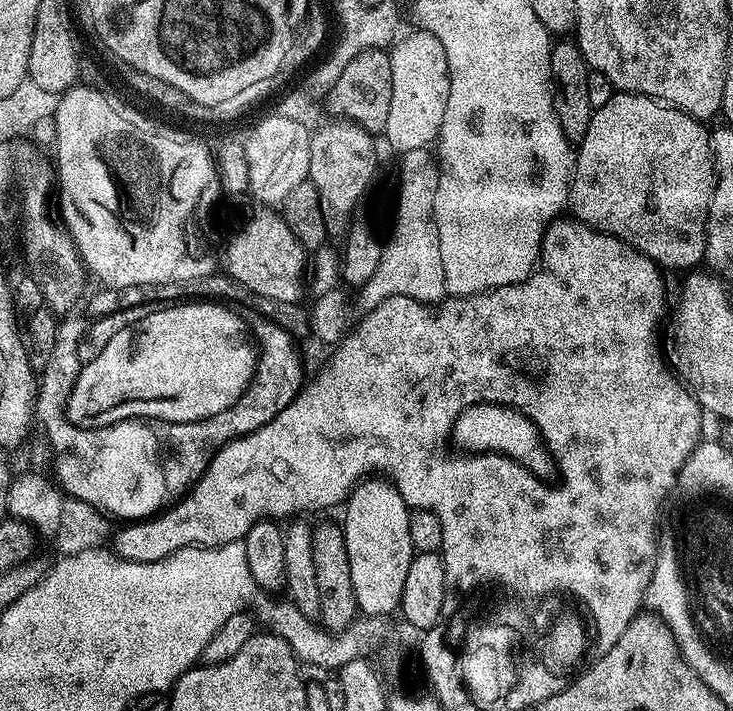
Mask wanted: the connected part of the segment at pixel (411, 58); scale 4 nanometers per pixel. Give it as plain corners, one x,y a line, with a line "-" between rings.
413,29
389,51
392,74
392,101
383,130
384,138
397,153
429,147
440,135
442,117
446,112
450,82
446,50
442,42
424,29

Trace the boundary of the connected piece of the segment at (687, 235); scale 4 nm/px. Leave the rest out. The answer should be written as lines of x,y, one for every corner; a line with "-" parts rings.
617,91
610,98
610,102
606,102
606,106
593,111
590,126
586,130
586,134
578,141
578,147
575,149
576,167
572,173
570,189
571,215
587,228
593,228
595,232
606,232
609,236
617,236
619,240
626,242
630,247
646,254
646,258
659,264
661,269
695,269
699,265
696,263
701,263
704,260
704,247
706,246
704,233
708,223
708,207
716,189
716,168
712,165
712,151
708,145
708,134
709,129
701,121
686,114
681,108
673,108
659,100
653,100
651,96
640,96
636,92

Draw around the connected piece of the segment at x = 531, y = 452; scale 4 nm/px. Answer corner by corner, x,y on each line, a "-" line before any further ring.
471,404
459,413
452,426
450,433
453,445
456,444
459,451
468,454
497,454
507,456
517,464
524,466
525,469
537,479
545,482
551,481
551,477
555,477
558,466
552,457
551,452
545,446
544,439
541,437
541,432
534,426
528,416
523,415
515,408
501,404

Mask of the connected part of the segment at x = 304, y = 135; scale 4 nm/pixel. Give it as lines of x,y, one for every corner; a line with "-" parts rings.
277,114
266,117
244,140
246,162
250,162
248,192
256,195
261,205
283,205
290,190
308,180
311,145
312,132
309,126

